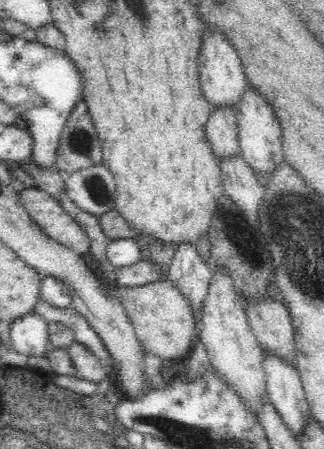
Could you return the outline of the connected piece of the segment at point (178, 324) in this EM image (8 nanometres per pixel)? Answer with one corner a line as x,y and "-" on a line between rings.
159,280
143,286
117,285
112,290
134,326
136,337
143,349
161,357
164,363
188,356
196,339
198,320
193,315
189,300
181,294
175,283

